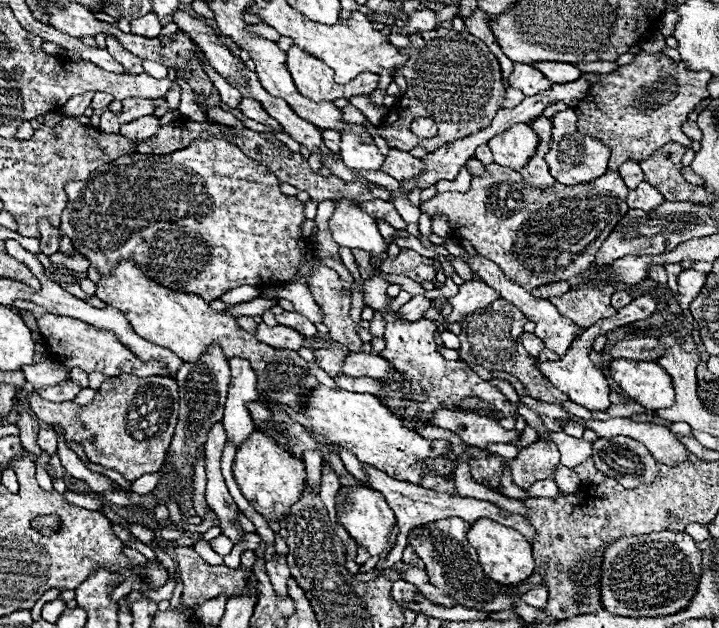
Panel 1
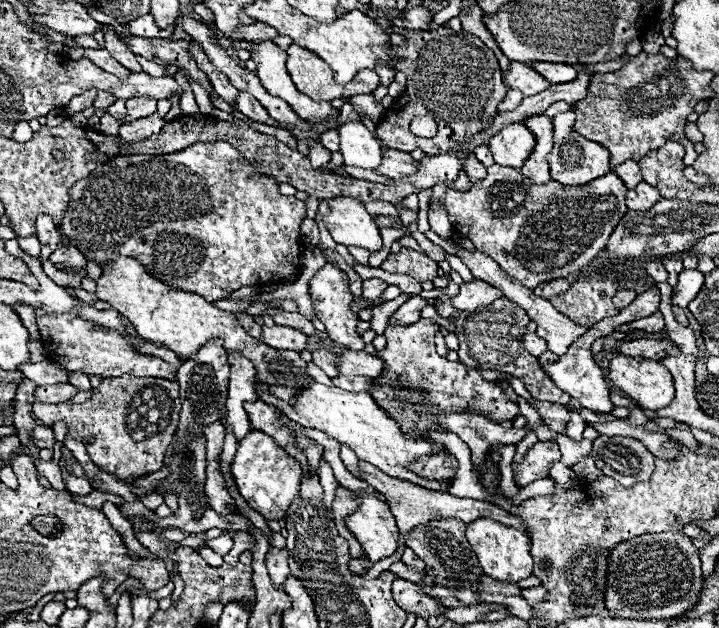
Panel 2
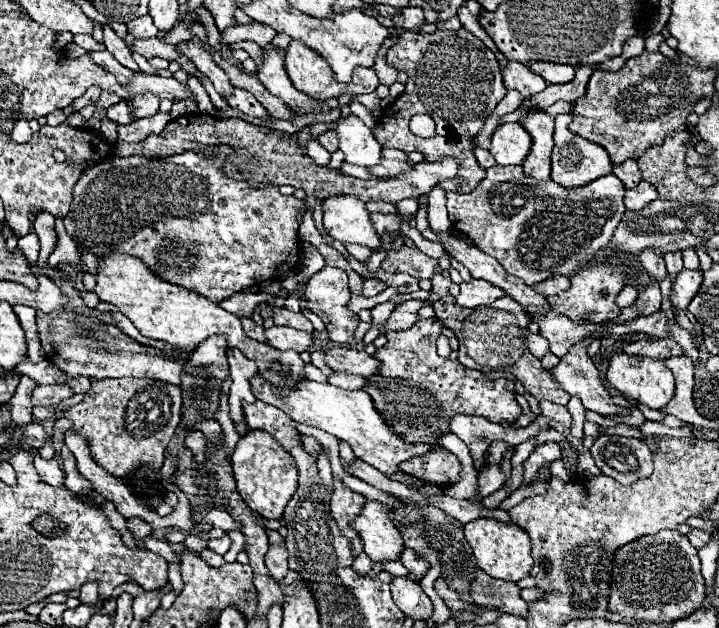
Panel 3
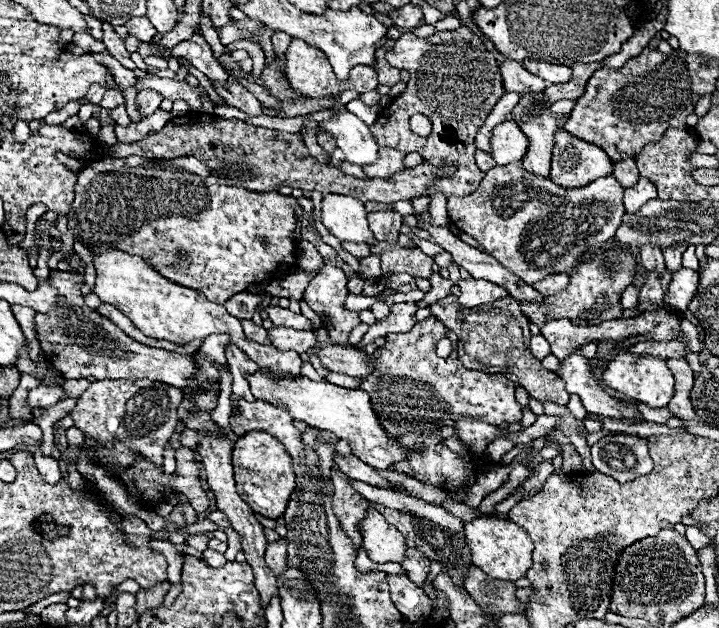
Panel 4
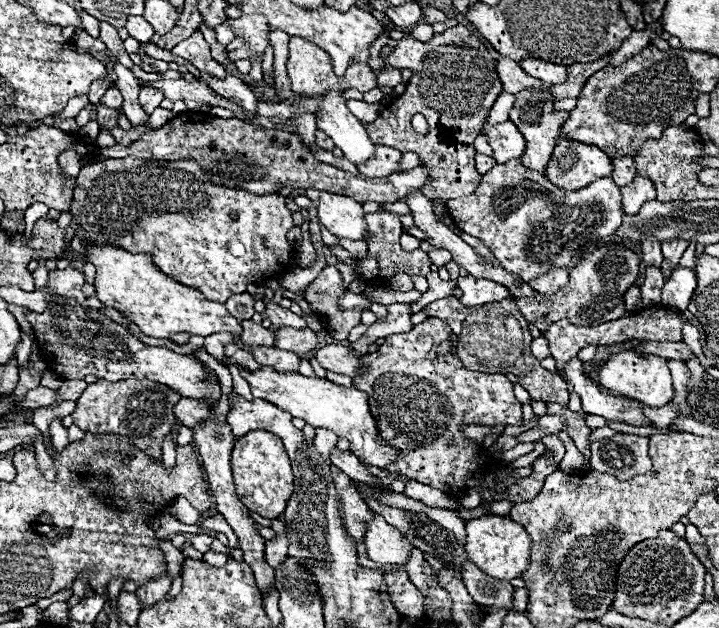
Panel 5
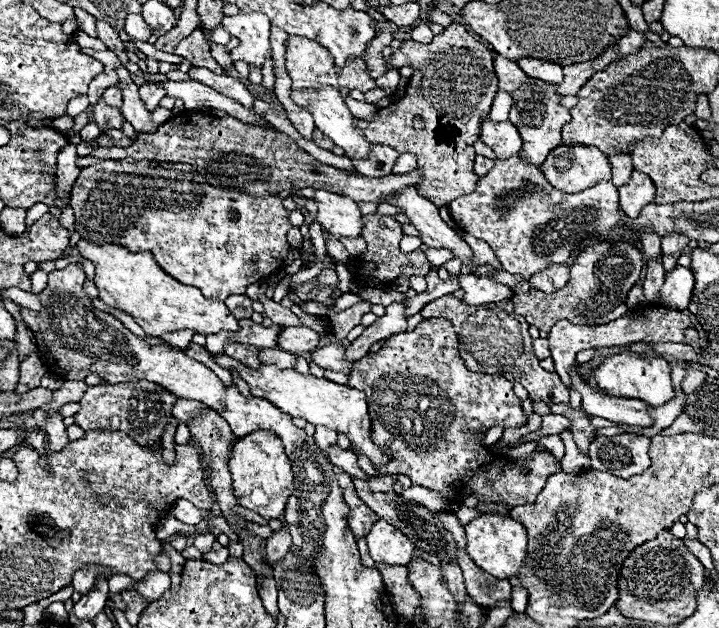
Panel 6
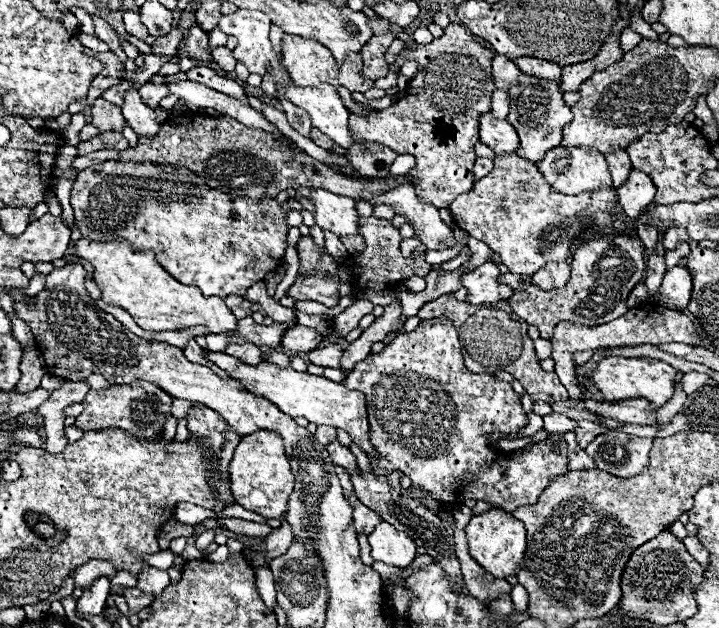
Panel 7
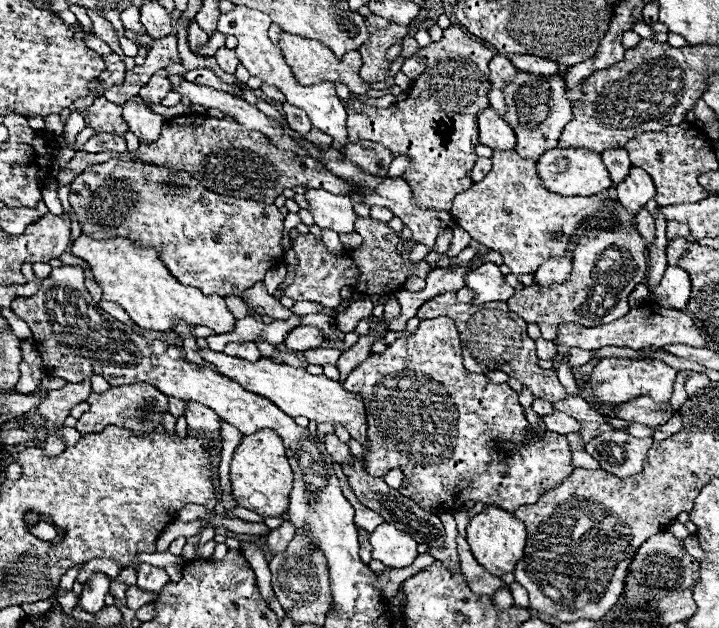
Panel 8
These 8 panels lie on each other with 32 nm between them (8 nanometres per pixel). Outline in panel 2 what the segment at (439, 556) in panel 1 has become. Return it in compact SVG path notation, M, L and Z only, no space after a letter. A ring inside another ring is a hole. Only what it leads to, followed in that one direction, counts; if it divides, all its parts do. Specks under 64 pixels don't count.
M430 520L428 524L420 524L418 528L412 528L406 534L406 546L412 548L416 552L416 556L420 556L426 564L428 570L436 570L436 580L442 586L446 586L448 590L452 590L452 594L464 604L464 606L476 606L476 582L482 574L482 568L478 566L476 554L472 550L472 546L468 544L468 540L464 538L466 532L466 524L460 520Z

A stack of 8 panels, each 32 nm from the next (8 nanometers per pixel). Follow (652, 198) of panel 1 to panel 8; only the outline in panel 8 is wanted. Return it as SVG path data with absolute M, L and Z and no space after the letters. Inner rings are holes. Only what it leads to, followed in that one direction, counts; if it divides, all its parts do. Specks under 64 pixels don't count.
M630 168L626 180L616 184L614 190L616 190L616 198L632 214L636 214L640 208L644 208L646 202L656 194L652 178L648 176L648 172L640 170L640 168Z

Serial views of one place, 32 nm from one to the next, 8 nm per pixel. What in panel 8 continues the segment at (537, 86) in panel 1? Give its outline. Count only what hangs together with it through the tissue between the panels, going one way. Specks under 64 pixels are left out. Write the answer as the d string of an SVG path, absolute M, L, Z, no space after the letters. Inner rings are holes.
M496 54L496 56L492 58L492 64L490 64L490 84L492 84L494 88L504 88L516 72L518 72L518 70L516 70L514 64L508 60L508 56Z

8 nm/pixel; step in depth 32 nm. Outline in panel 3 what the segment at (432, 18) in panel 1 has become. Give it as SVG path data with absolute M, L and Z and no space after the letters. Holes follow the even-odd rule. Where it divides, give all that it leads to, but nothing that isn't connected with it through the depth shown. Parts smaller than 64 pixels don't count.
M406 6L402 8L396 16L392 16L394 24L398 28L406 28L406 30L416 30L424 24L424 12L422 8L414 8L414 6Z

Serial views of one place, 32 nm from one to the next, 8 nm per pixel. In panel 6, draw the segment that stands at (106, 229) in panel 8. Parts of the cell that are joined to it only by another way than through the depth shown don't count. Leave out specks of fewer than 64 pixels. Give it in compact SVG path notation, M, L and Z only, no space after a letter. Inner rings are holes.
M126 158L126 160L104 160L104 162L98 162L94 166L82 168L80 170L80 176L78 176L78 180L74 182L74 188L72 188L72 208L74 208L74 214L76 214L74 226L76 226L76 230L80 232L80 236L84 240L90 240L90 242L96 242L96 244L102 244L102 242L124 244L132 252L152 252L154 254L154 260L162 266L164 272L168 272L172 278L176 278L178 282L182 282L186 286L200 288L206 298L226 300L232 294L246 294L248 284L262 282L266 276L270 276L276 270L280 270L280 268L286 266L284 260L286 260L286 254L288 254L288 248L290 248L288 242L286 242L286 232L290 230L288 210L282 206L282 200L278 200L276 196L252 198L248 194L228 192L228 190L214 188L210 184L196 182L196 180L200 180L200 174L194 172L194 168L188 166L188 164L168 164L168 162L148 162L148 160L136 162L132 158Z

